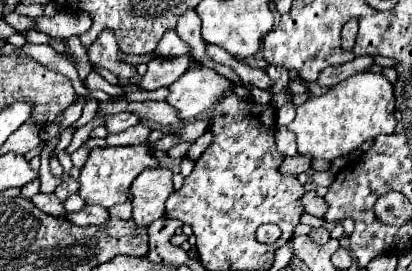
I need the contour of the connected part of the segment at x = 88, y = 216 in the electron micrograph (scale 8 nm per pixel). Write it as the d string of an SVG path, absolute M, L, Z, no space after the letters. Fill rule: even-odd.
M86 204L82 210L78 210L78 212L70 212L66 218L68 218L72 224L86 226L86 224L102 224L108 216L110 216L110 214L108 214L106 208Z

